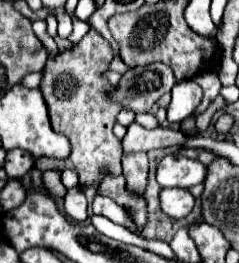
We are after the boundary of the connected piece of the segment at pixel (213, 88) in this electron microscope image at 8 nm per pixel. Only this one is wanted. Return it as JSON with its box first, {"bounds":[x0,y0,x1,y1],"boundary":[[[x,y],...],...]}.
{"bounds":[194,72,222,114],"boundary":[[[204,72],[204,74],[196,76],[194,80],[196,80],[196,82],[202,86],[202,90],[204,90],[204,98],[202,98],[202,102],[200,102],[198,110],[196,110],[196,114],[200,114],[200,112],[204,112],[204,110],[218,98],[222,84],[220,84],[216,72]]]}

